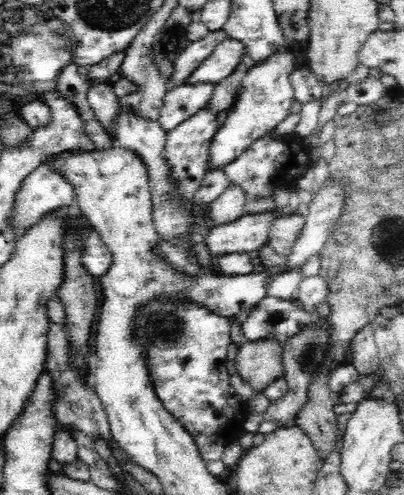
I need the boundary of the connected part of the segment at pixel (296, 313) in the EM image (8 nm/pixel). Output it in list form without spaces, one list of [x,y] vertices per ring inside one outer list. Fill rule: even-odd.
[[[268,295],[241,323],[242,333],[248,341],[272,338],[282,347],[291,335],[299,334],[306,326],[315,326],[315,317],[311,317],[296,301]]]

